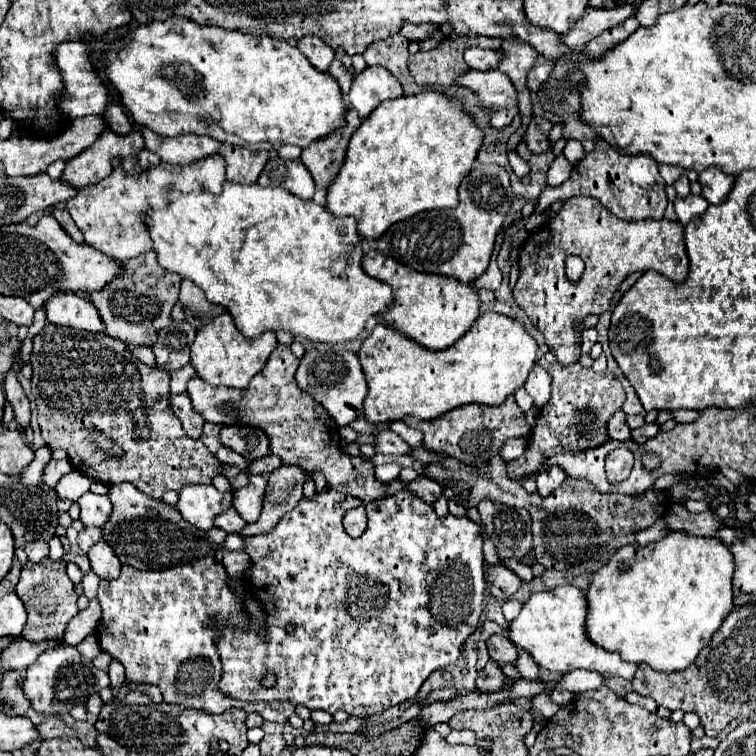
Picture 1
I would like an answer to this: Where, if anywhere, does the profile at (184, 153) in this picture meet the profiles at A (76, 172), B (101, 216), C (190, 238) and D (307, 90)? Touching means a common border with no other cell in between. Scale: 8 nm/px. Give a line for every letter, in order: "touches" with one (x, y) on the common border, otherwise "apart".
A: touches (142, 136)
B: touches (190, 163)
C: apart
D: touches (181, 134)

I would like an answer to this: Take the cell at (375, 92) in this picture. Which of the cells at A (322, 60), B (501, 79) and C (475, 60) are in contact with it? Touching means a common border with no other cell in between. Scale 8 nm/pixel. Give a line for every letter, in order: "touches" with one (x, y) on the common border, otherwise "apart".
A: apart
B: apart
C: apart

